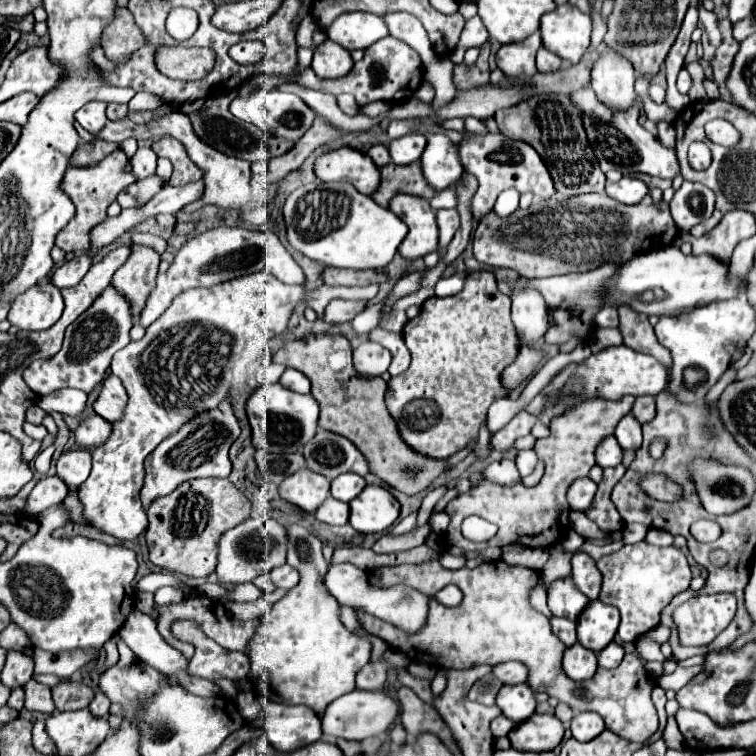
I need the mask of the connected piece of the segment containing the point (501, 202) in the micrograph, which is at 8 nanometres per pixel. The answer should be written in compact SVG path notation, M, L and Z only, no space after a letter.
M505 190L505 192L501 192L499 198L497 198L497 202L495 202L495 208L493 208L495 214L499 218L507 218L509 214L513 214L517 210L517 206L519 206L519 196L521 194L517 194L517 190Z

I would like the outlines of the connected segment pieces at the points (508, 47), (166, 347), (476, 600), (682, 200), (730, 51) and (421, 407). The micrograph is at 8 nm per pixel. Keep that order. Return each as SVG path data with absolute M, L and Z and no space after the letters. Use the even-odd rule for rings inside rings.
M533 32L521 42L503 44L497 52L497 66L503 70L505 76L525 74L533 76L537 72L535 68L535 54L541 46L541 32Z
M259 270L253 274L241 276L241 278L233 278L229 282L221 282L213 288L193 288L193 290L185 290L183 294L179 294L173 300L173 304L161 314L161 318L157 318L147 328L147 334L141 340L129 342L123 350L119 350L113 356L111 372L117 378L121 378L121 382L129 394L129 402L127 402L123 418L117 424L113 424L113 434L111 434L109 442L105 442L105 446L99 446L97 450L91 450L93 470L91 470L89 478L77 490L79 500L83 504L85 520L93 528L97 528L97 530L121 540L121 542L131 542L139 534L143 534L147 530L147 514L139 502L139 490L143 486L143 460L147 458L147 454L165 436L169 436L173 430L177 430L177 426L181 426L189 418L193 418L193 414L199 414L201 410L209 410L209 406L217 406L217 402L221 402L221 398L225 398L225 394L231 388L233 362L237 358L241 358L241 352L243 352L249 338L253 338L257 334L263 334L269 338L281 334L287 328L291 312L301 301L307 301L307 306L311 306L315 310L317 318L323 319L325 306L333 298L371 300L371 298L375 298L375 286L365 286L365 288L321 286L313 292L306 292L301 285L286 285L279 282L273 274Z
M429 560L423 562L419 566L411 566L411 564L403 564L403 566L383 566L383 568L375 568L369 572L369 582L377 588L391 588L397 584L407 584L415 590L419 590L421 594L429 596L429 614L427 614L427 622L425 626L415 632L415 634L407 634L399 628L395 628L393 624L379 620L363 610L355 610L357 618L363 626L363 630L367 634L379 636L381 640L385 640L391 648L397 650L417 650L423 654L433 656L433 662L441 668L469 668L469 666L477 666L477 664L501 664L507 660L519 660L529 668L529 686L533 688L533 692L547 692L549 696L557 698L559 702L569 704L575 712L597 712L603 720L605 726L609 730L613 730L615 734L623 736L625 740L631 742L647 742L651 738L651 734L655 734L657 730L657 710L651 702L651 690L655 688L655 680L653 676L645 670L643 660L637 654L625 654L623 662L615 668L615 670L605 670L605 668L597 668L593 680L585 680L585 682L573 682L565 676L563 668L561 668L561 650L563 644L561 640L551 632L551 624L549 620L537 612L531 604L529 604L529 594L531 590L539 584L539 572L529 570L525 566L509 566L503 560L495 560L495 562L485 562L473 570L469 568L459 568L459 570L447 570L439 564L439 560ZM447 584L455 584L459 586L459 590L463 592L463 602L457 608L447 608L443 604L439 604L435 600L435 594L445 588Z
M683 182L671 200L671 216L679 232L687 232L695 224L703 222L713 214L715 194L697 182Z
M727 18L719 22L719 30L721 30L721 44L715 50L711 66L713 66L713 80L719 84L721 90L721 98L729 102L729 92L725 90L725 74L729 74L729 66L733 62L733 54L737 52L739 44L731 36L731 22Z
M479 270L467 276L467 286L459 294L449 298L433 296L425 300L419 316L405 324L403 340L411 352L411 366L389 380L385 404L401 430L401 438L405 438L405 442L417 452L433 458L453 456L479 434L479 424L485 420L491 402L507 396L507 390L501 386L501 372L519 352L519 338L509 308L511 298L497 290L495 274Z

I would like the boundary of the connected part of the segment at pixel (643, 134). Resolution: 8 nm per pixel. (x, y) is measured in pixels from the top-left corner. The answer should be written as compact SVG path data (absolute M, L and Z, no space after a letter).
M593 88L575 90L575 92L571 92L569 98L581 110L583 128L587 132L589 144L591 144L603 172L609 172L609 170L619 170L621 174L643 172L643 174L649 174L649 176L669 178L669 180L673 180L681 172L675 150L663 148L657 142L657 138L637 122L639 110L641 110L641 100L639 98L631 104L629 110L611 110L607 104L603 104L593 94Z

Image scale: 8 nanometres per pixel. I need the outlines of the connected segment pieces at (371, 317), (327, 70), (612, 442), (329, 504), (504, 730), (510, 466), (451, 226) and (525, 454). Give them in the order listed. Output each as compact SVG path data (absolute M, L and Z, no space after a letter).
M369 304L361 314L357 314L357 316L351 320L353 332L367 336L367 334L377 326L379 310L381 310L381 304Z
M327 38L315 48L311 66L321 78L341 78L353 68L353 58L343 46Z
M609 436L597 448L597 464L601 468L613 468L613 466L621 464L621 458L623 458L623 450L621 450L621 446L617 444L617 440L613 436Z
M327 498L315 512L315 518L325 524L347 524L350 507L348 503L337 502L335 498Z
M499 716L499 718L495 718L495 720L491 722L491 730L493 730L493 736L495 736L495 738L507 736L513 726L515 726L515 724L513 724L509 718L505 718L505 716Z
M503 458L499 462L493 462L491 464L491 476L493 476L493 482L499 482L503 486L515 484L519 480L519 472L515 468L513 458Z
M439 210L437 212L439 248L441 248L441 254L445 252L445 246L451 242L453 234L457 232L459 222L461 222L461 218L459 218L459 212L457 210Z
M521 450L521 452L517 452L517 468L519 468L521 476L531 474L535 462L537 462L537 456L535 456L533 450Z

